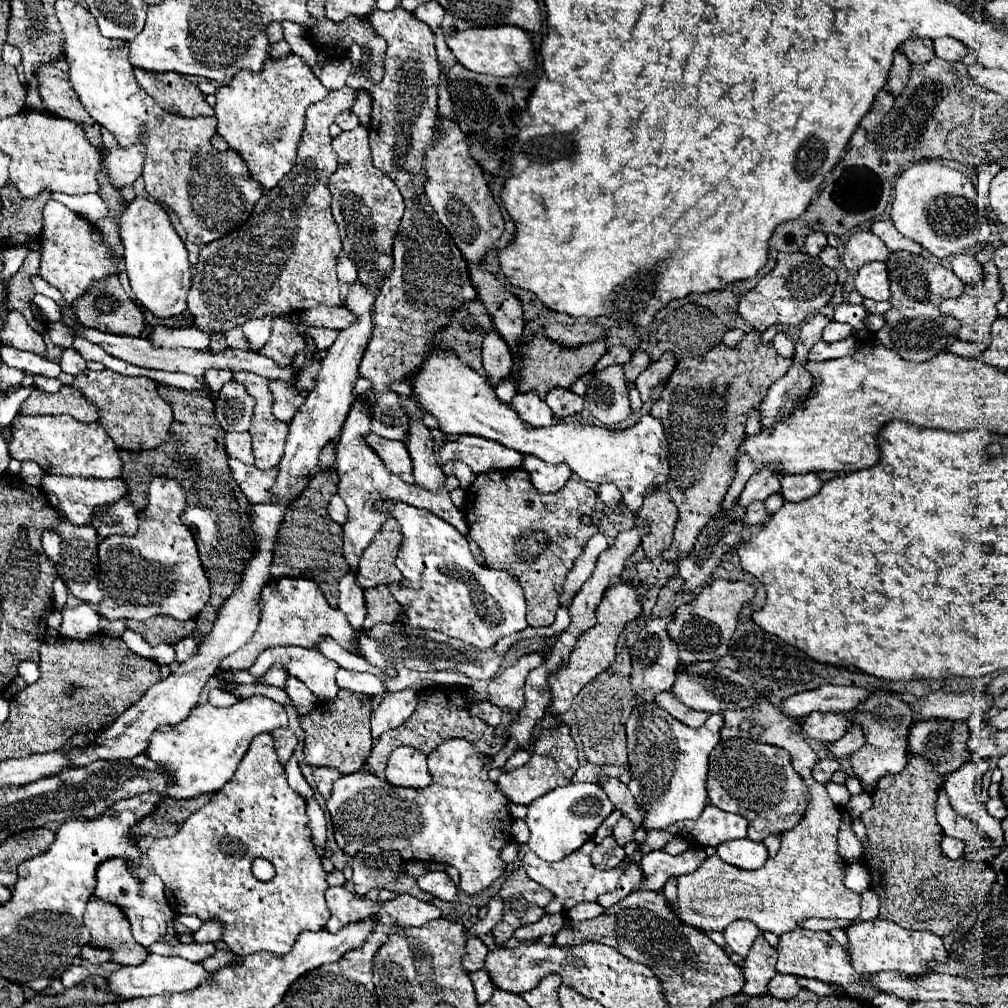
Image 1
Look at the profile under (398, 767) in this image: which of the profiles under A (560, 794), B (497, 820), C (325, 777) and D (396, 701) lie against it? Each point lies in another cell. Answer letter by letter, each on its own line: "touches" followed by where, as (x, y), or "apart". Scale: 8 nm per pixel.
A: apart
B: touches (414, 787)
C: apart
D: apart

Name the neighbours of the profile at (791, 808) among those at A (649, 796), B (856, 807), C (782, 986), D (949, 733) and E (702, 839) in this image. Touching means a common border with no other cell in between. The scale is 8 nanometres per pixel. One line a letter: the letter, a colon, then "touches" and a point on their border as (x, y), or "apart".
A: touches (707, 771)
B: apart
C: apart
D: apart
E: touches (732, 813)

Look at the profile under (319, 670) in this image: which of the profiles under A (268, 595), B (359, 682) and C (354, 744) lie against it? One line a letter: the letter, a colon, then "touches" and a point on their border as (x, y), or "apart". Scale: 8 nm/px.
A: touches (278, 646)
B: touches (334, 679)
C: touches (330, 699)

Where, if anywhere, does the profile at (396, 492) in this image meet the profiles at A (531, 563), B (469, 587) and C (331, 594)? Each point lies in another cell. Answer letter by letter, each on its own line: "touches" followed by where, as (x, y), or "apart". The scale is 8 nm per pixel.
A: touches (465, 522)
B: touches (429, 512)
C: touches (342, 548)

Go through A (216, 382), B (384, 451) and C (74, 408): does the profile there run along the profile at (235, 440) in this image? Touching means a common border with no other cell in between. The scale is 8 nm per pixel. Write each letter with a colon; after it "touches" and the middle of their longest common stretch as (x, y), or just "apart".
A: apart
B: apart
C: apart

